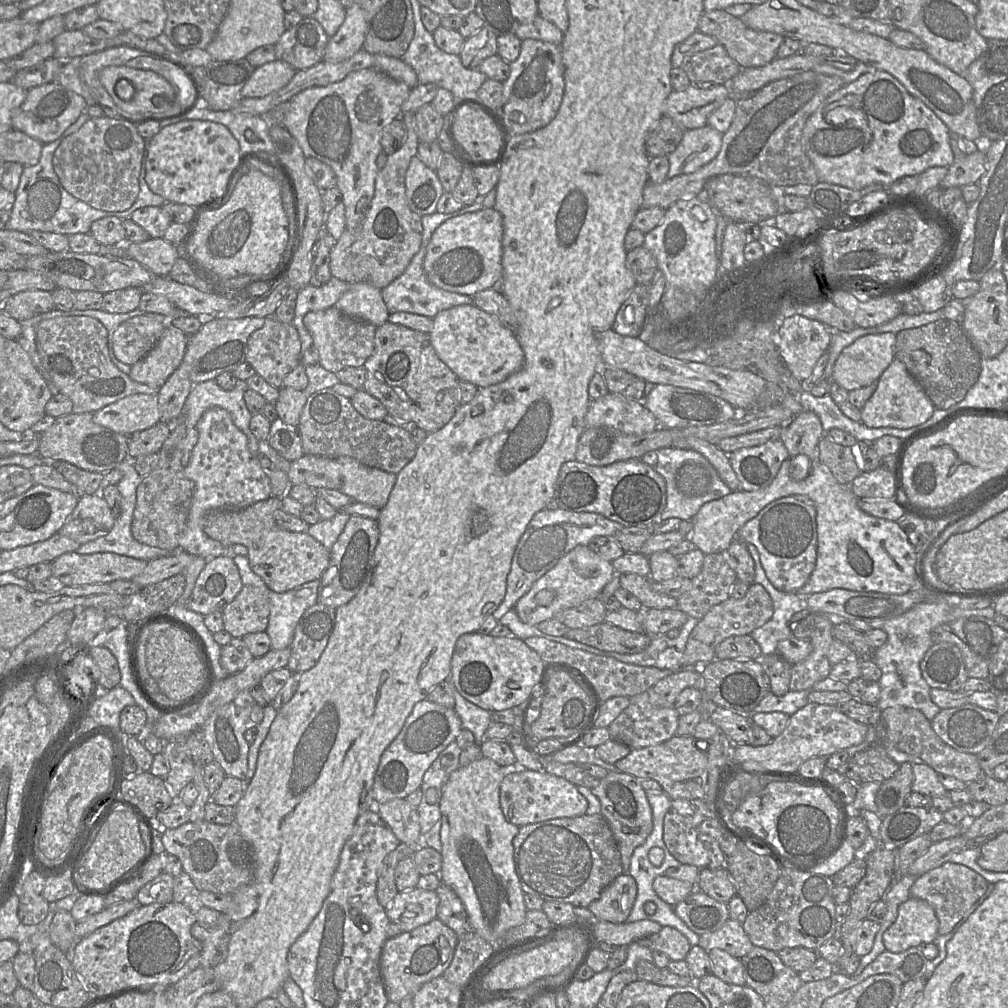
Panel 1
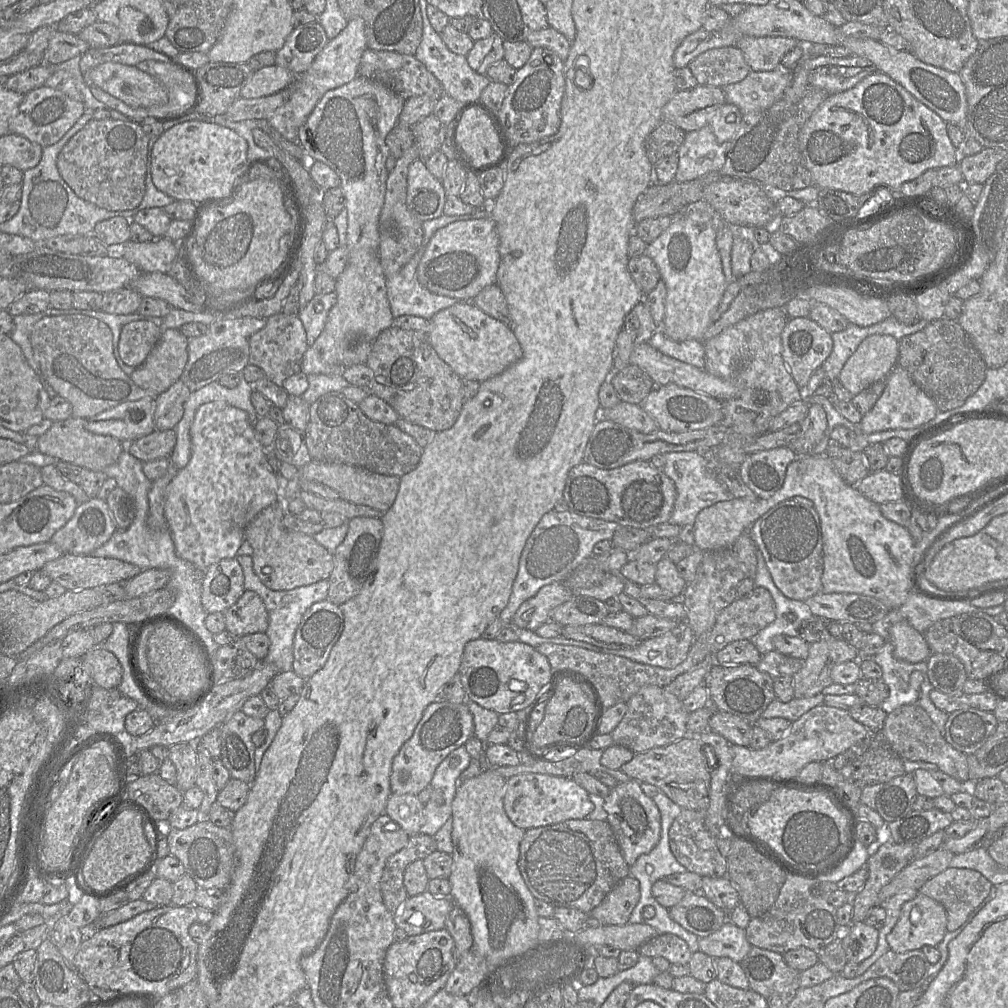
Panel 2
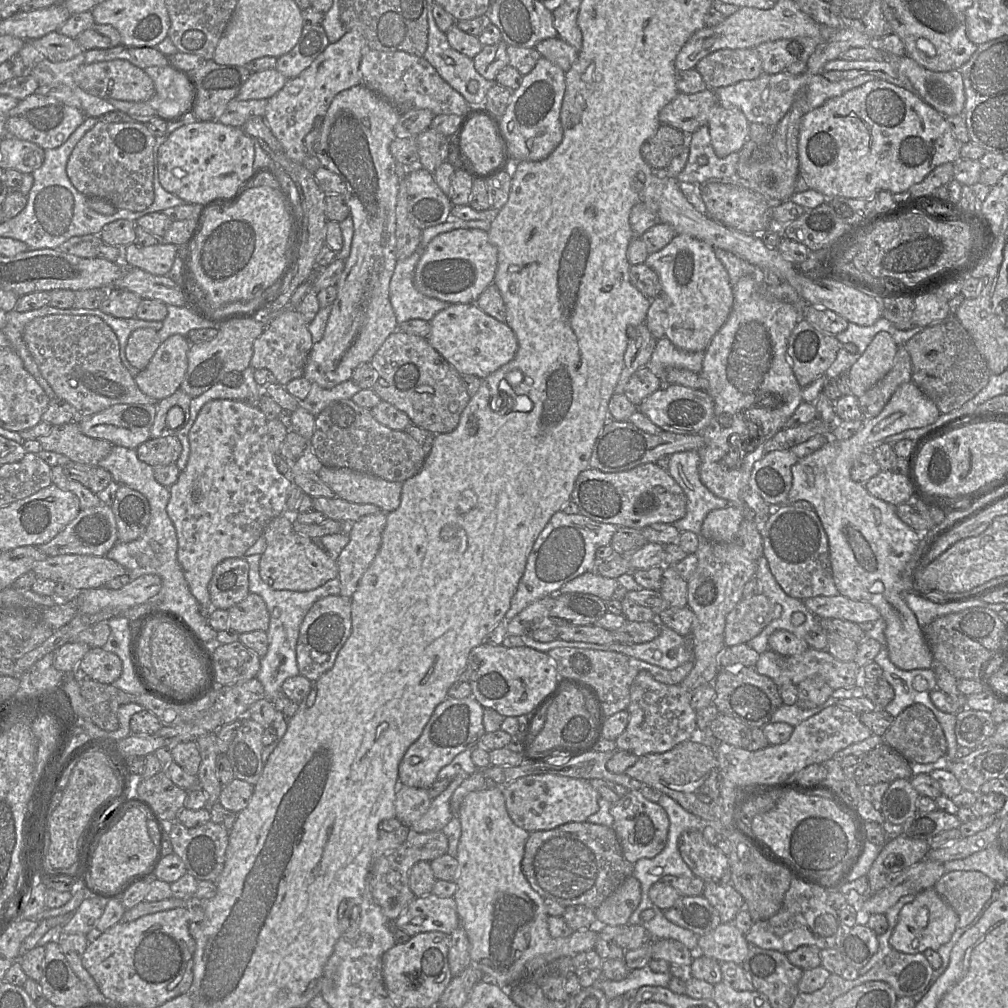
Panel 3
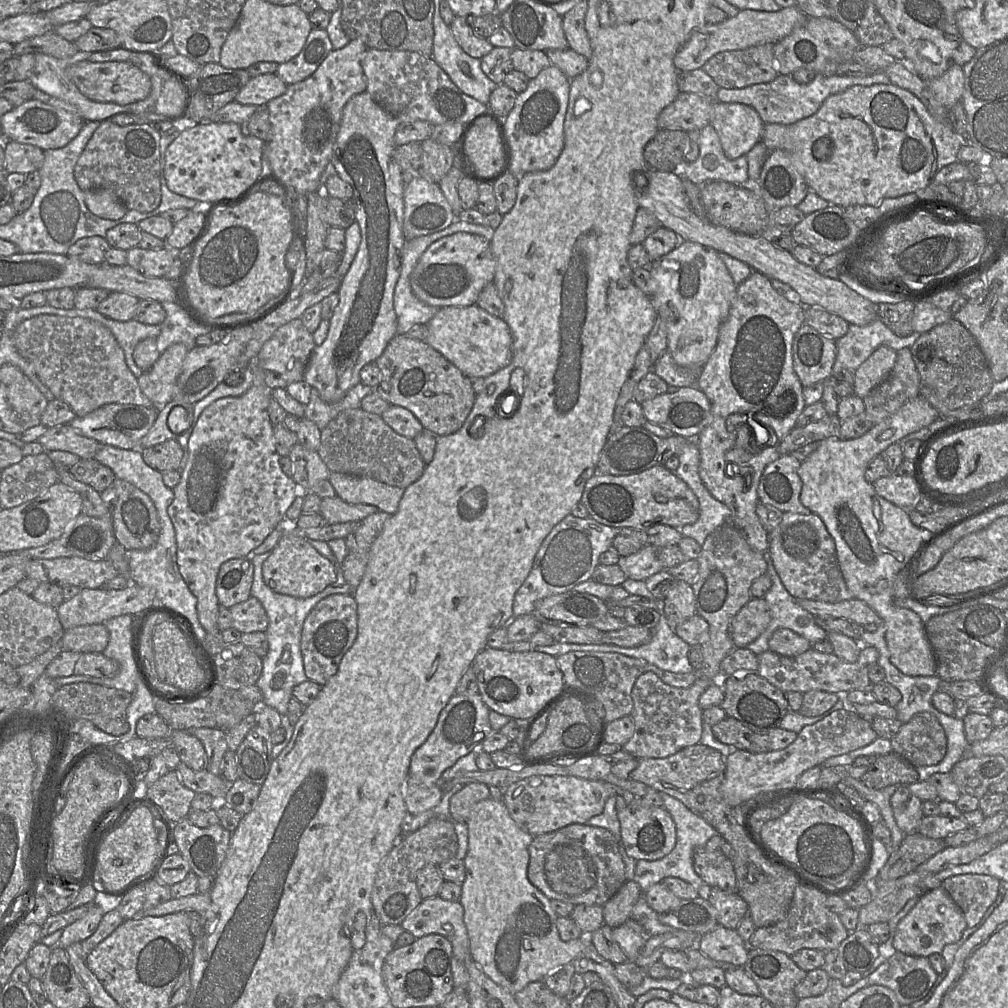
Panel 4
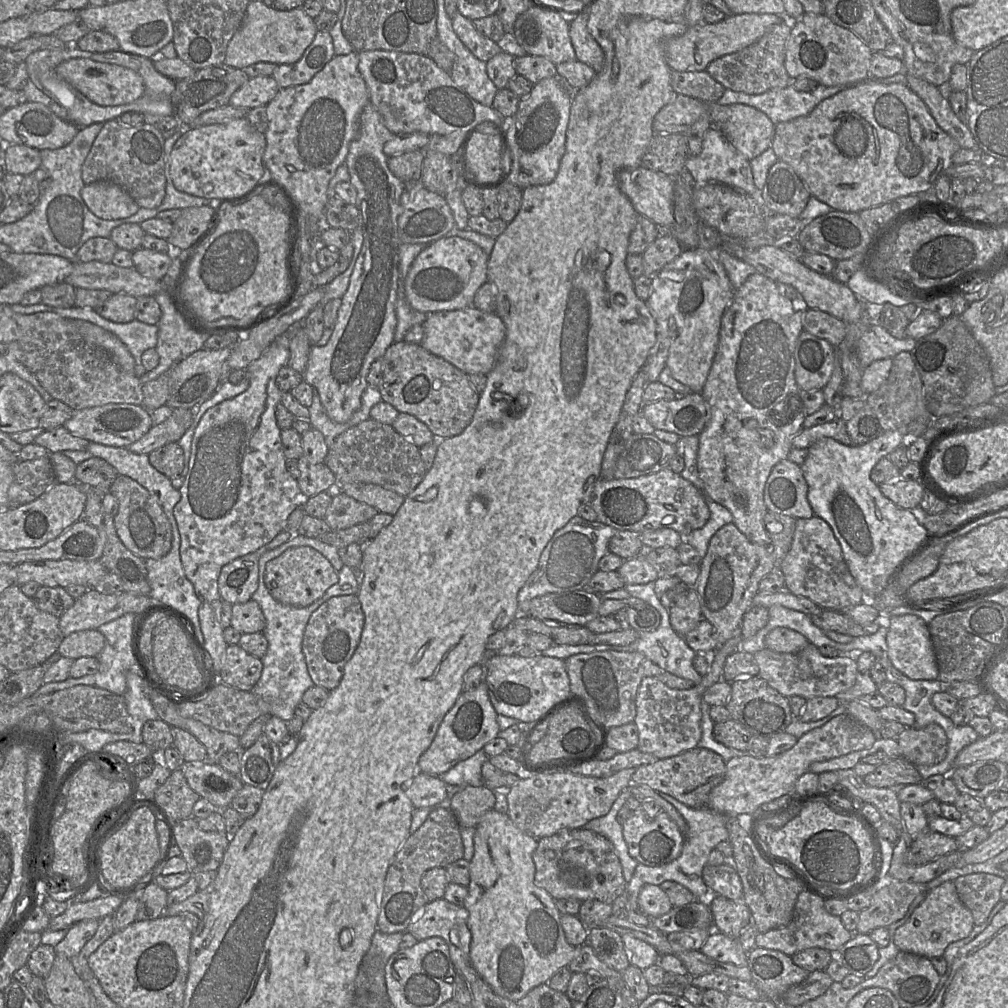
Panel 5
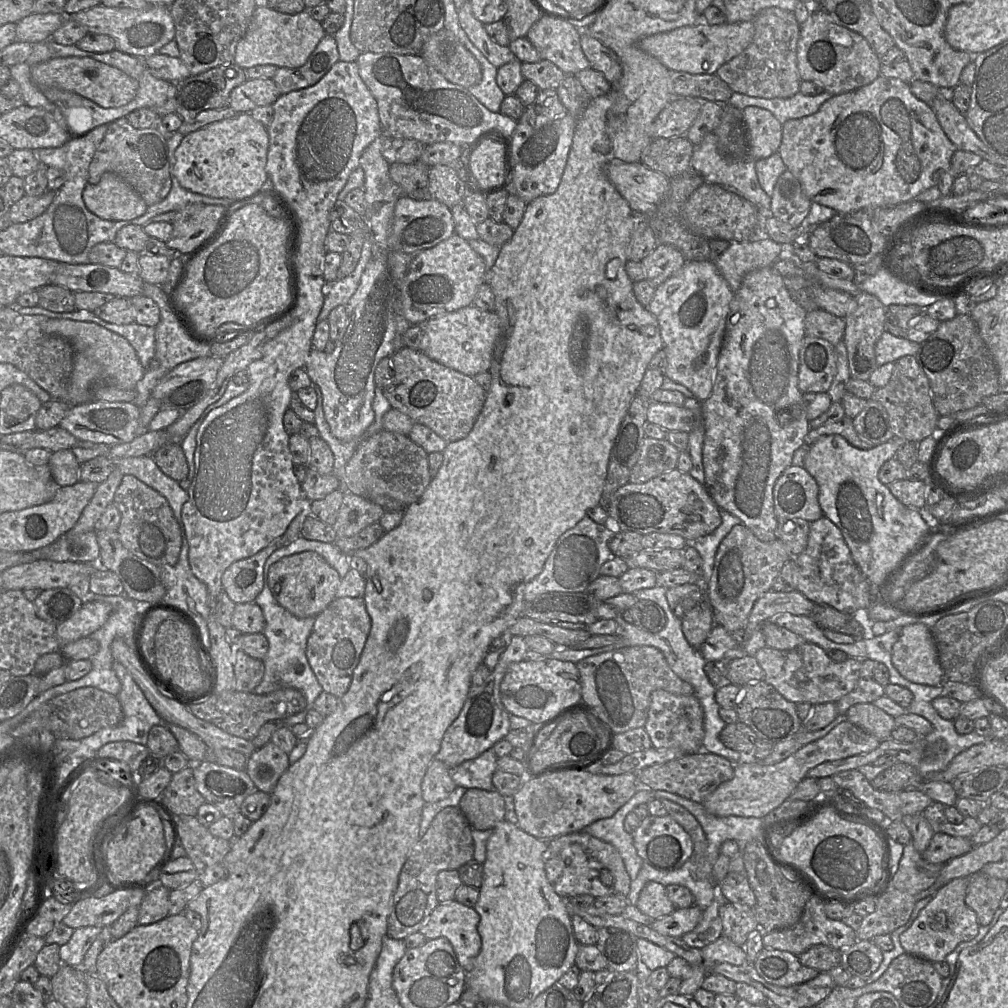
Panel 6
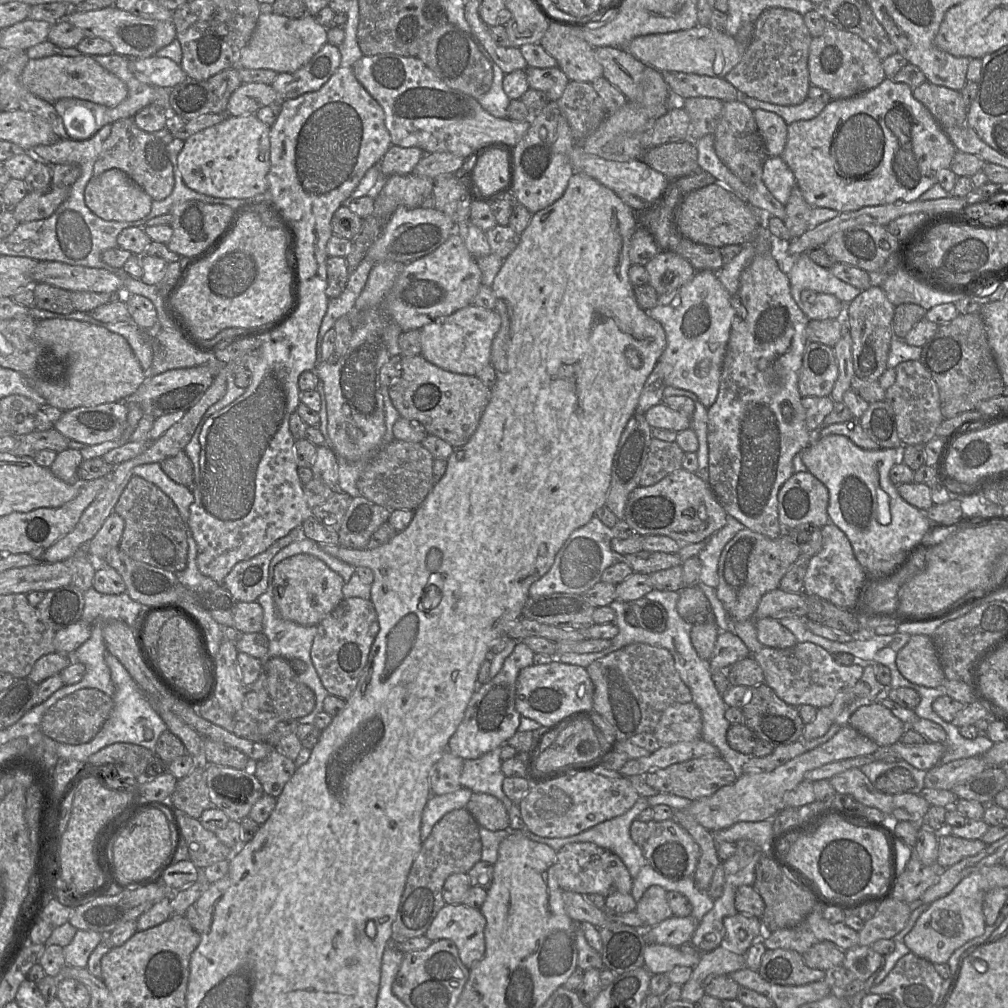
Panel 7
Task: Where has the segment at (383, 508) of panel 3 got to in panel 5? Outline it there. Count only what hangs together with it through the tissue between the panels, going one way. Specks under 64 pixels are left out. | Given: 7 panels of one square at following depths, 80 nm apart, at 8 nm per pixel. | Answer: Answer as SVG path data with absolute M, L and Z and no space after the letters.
M339 484L339 491L376 508L381 513L395 515L405 497L376 484Z

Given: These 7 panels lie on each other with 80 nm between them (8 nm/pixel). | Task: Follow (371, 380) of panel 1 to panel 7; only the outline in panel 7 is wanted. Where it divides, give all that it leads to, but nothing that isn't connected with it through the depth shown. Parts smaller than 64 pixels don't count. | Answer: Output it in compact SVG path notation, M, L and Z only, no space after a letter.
M421 354L403 356L400 377L388 386L388 394L400 416L412 422L419 422L427 434L437 436L453 448L463 446L476 431L481 416L491 399L491 389L475 375L446 371L430 362Z

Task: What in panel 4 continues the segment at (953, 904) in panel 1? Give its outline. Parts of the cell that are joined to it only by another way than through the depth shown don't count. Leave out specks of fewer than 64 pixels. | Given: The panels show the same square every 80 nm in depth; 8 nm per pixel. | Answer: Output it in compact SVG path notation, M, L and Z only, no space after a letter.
M967 873L946 878L942 887L962 910L967 927L975 926L999 893L1000 880L986 874Z

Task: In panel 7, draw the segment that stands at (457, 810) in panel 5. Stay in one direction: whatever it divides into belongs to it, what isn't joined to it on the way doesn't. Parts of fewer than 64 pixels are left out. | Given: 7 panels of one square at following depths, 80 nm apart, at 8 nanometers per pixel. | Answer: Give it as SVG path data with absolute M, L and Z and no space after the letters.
M473 793L466 809L474 817L479 827L490 831L509 829L509 815L504 804L496 797Z

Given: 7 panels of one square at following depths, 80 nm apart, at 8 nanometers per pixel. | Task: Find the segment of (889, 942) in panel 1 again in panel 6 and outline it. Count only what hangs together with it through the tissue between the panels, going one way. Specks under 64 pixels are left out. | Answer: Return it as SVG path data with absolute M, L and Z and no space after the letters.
M959 877L936 891L911 926L900 935L900 943L905 953L930 962L942 961L959 943L972 940L977 936L980 925L976 913L965 903L967 885L968 878Z

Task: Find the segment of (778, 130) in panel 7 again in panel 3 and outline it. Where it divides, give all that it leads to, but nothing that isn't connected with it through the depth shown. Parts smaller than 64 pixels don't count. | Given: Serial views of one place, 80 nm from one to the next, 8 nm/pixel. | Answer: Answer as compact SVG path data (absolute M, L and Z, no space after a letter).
M718 104L708 121L708 127L712 146L720 158L739 152L749 138L750 122L739 109Z

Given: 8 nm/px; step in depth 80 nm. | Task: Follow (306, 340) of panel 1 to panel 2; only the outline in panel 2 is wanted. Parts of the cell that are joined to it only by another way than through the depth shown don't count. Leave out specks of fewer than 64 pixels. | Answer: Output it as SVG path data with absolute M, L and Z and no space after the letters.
M335 291L324 295L315 294L304 308L299 309L297 316L305 328L308 346L311 346L322 333L328 314L336 301Z

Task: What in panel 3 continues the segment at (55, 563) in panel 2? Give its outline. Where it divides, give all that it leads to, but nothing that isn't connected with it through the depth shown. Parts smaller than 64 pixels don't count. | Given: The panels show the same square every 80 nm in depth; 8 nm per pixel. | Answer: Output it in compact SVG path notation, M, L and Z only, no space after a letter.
M93 555L48 557L35 562L32 571L37 576L68 584L78 591L101 588L111 579L127 574L118 562Z

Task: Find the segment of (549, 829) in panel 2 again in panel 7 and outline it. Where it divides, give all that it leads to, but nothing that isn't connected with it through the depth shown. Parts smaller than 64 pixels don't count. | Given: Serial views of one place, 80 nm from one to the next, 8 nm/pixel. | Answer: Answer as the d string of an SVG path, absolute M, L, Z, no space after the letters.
M590 842L570 843L556 853L554 875L562 891L580 894L627 894L632 889L632 878L622 860L614 853Z

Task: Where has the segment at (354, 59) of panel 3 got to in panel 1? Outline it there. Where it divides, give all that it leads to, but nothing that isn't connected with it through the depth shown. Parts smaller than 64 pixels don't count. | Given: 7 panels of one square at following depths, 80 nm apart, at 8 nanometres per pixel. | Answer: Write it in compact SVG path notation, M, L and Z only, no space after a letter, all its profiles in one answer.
M358 5L346 8L343 24L335 35L329 38L324 50L323 60L341 62L363 49L366 36L364 11Z

